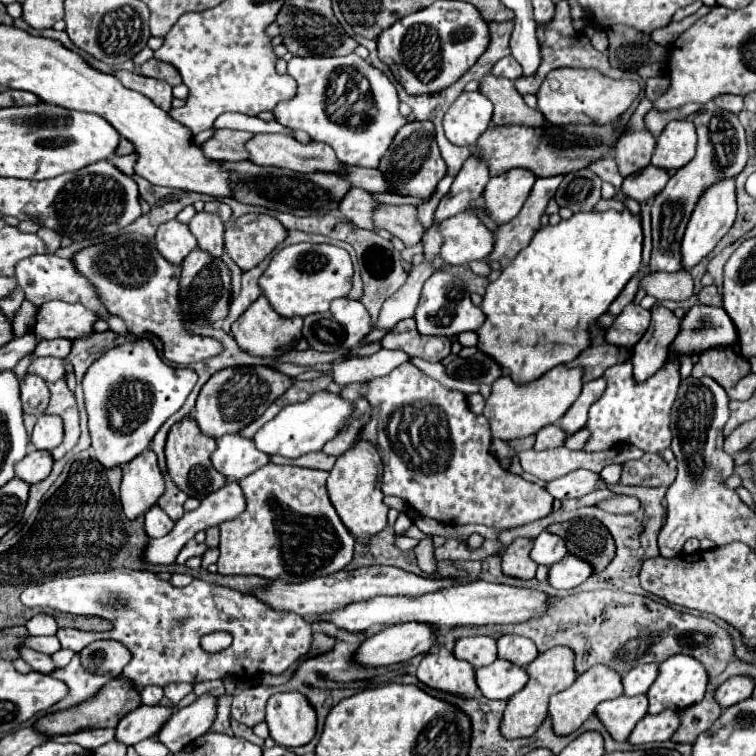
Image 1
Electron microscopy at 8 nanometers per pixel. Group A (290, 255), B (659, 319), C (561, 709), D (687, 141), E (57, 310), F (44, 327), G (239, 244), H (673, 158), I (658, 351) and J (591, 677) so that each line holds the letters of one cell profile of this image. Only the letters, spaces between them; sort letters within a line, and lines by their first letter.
A
B I
C J
D H
E F
G

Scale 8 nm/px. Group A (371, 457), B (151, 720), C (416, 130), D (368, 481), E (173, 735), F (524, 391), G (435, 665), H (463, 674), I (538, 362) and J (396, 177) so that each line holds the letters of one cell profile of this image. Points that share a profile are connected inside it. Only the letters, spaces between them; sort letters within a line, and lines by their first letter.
A D
B
C J
E
F
G H
I

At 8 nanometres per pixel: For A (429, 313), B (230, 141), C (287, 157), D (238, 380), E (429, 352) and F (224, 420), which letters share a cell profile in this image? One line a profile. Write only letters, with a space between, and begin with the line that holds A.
A
B
C
D F
E

